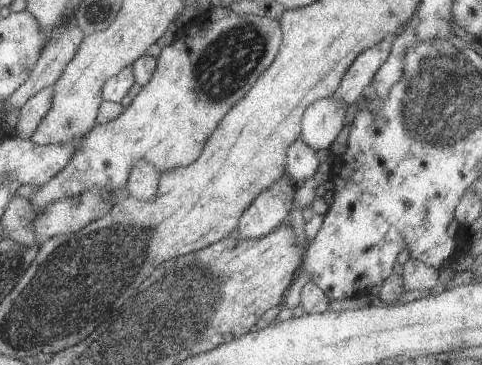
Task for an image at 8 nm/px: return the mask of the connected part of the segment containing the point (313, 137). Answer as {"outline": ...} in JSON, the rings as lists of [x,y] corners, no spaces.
{"outline":[[[333,96],[312,102],[304,110],[299,138],[312,149],[329,149],[346,123],[348,106]]]}

